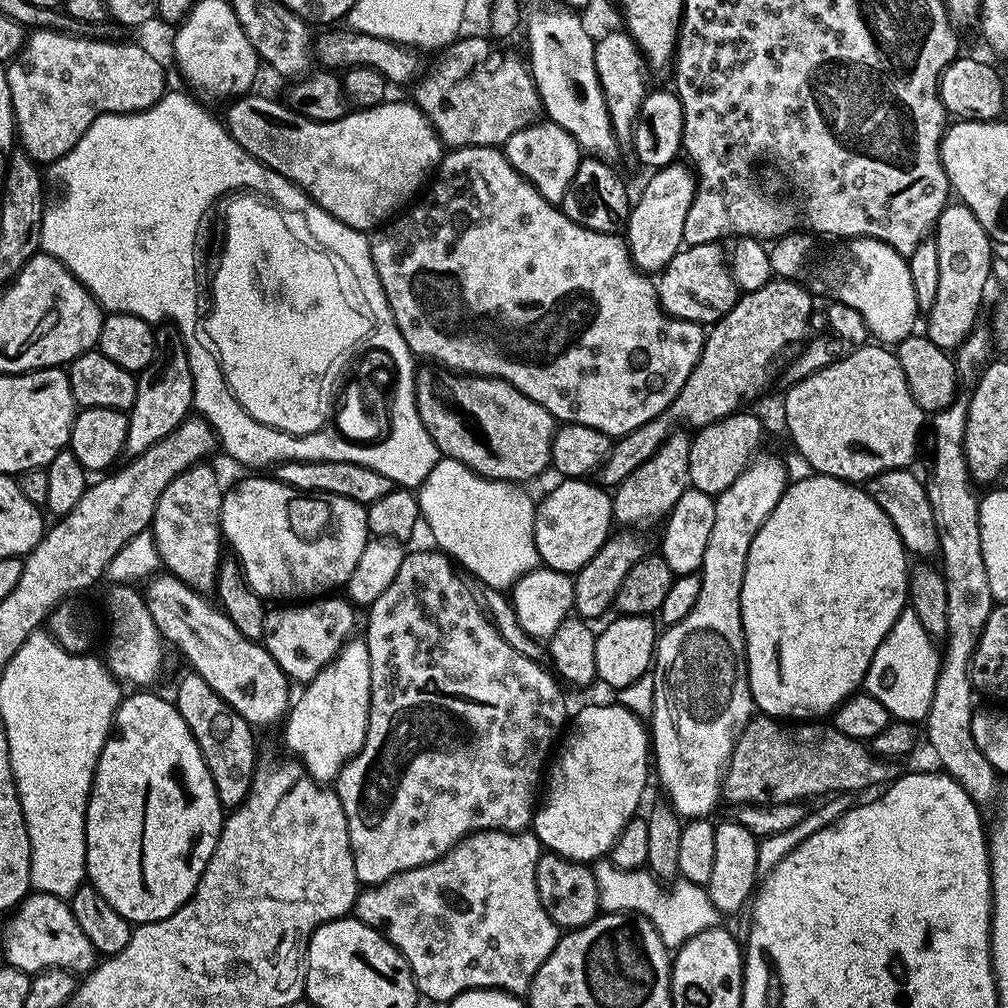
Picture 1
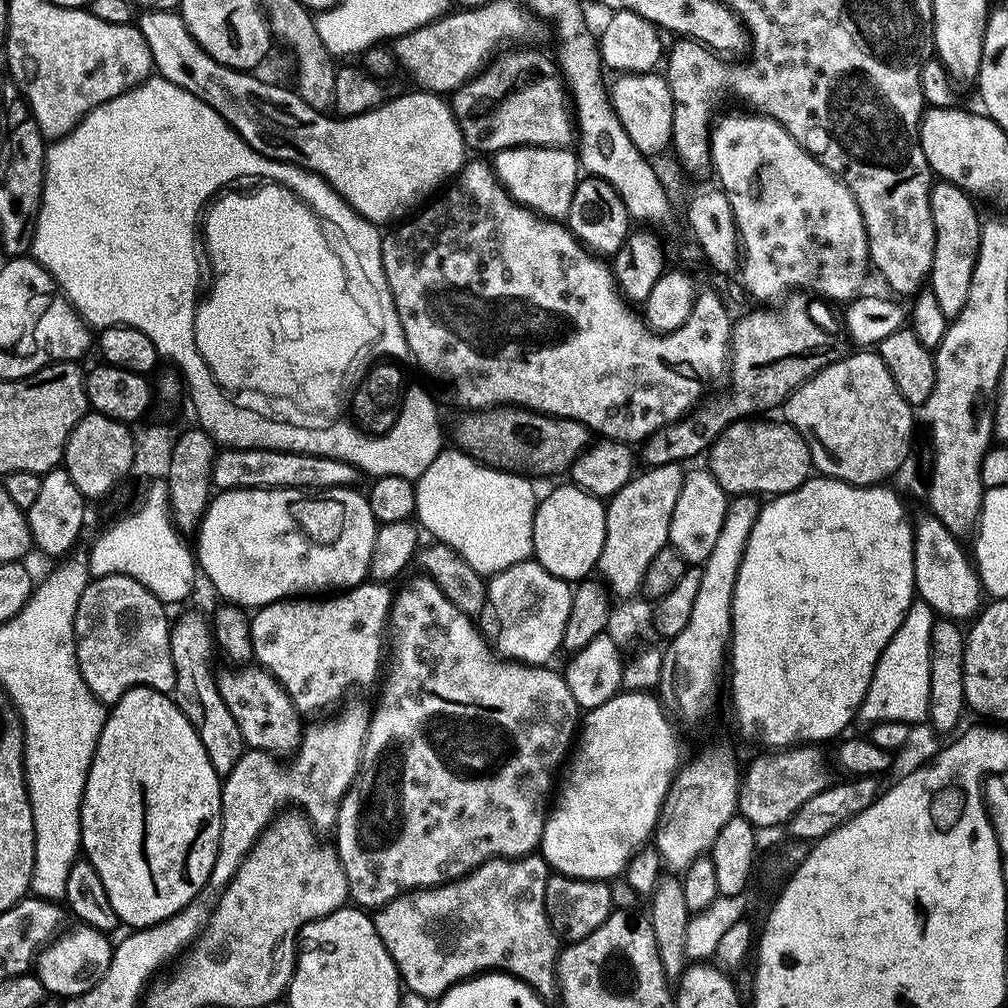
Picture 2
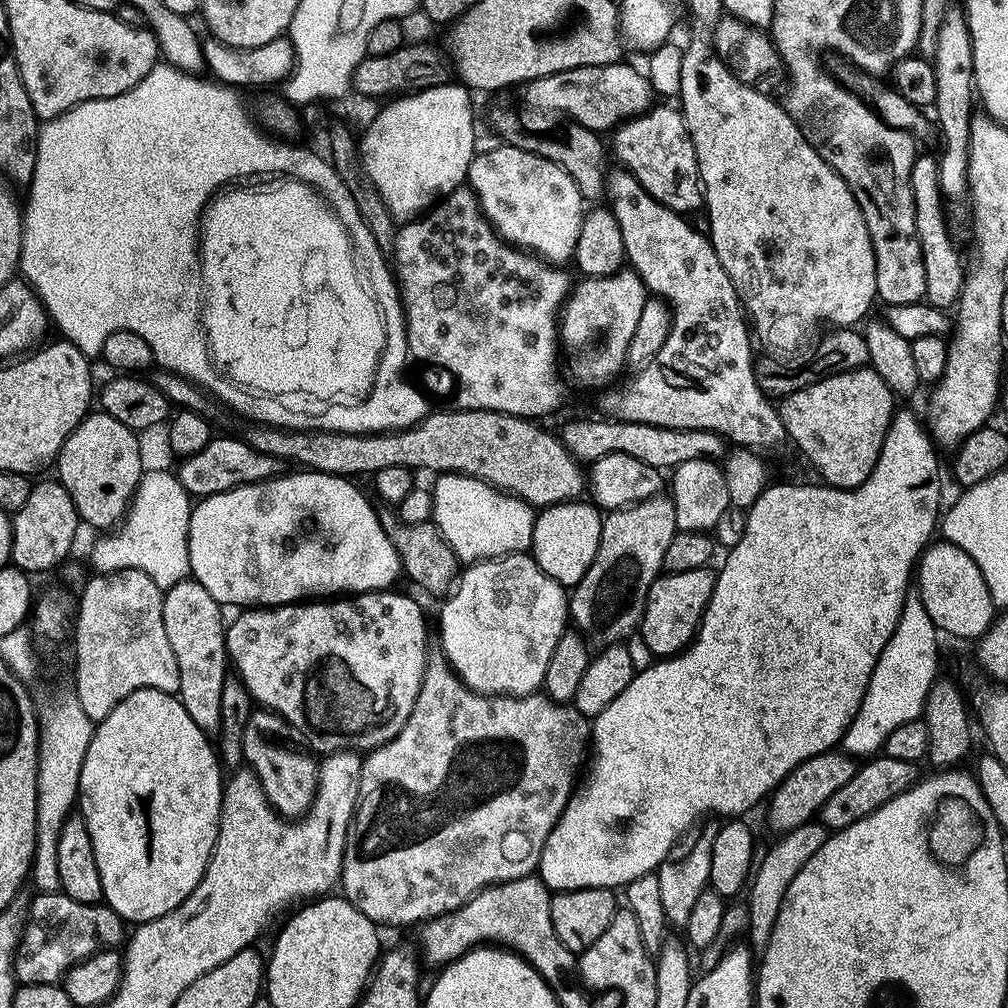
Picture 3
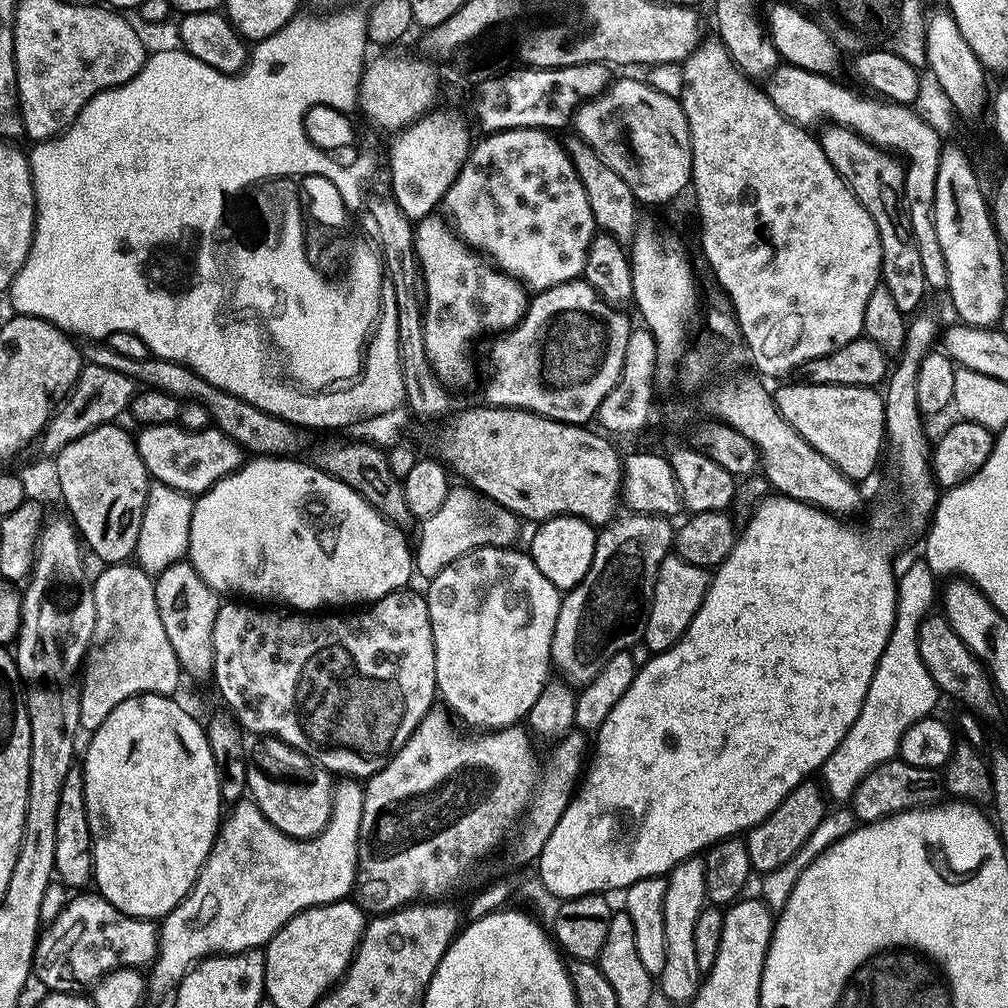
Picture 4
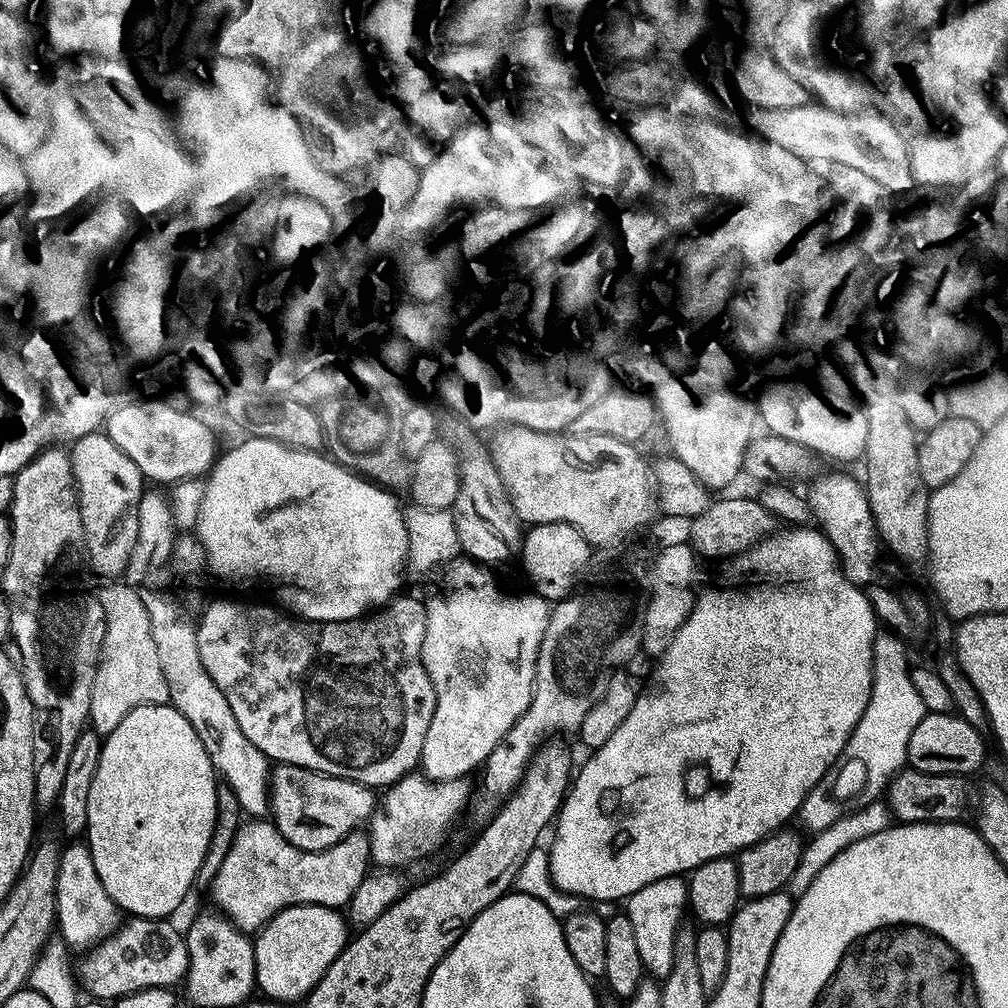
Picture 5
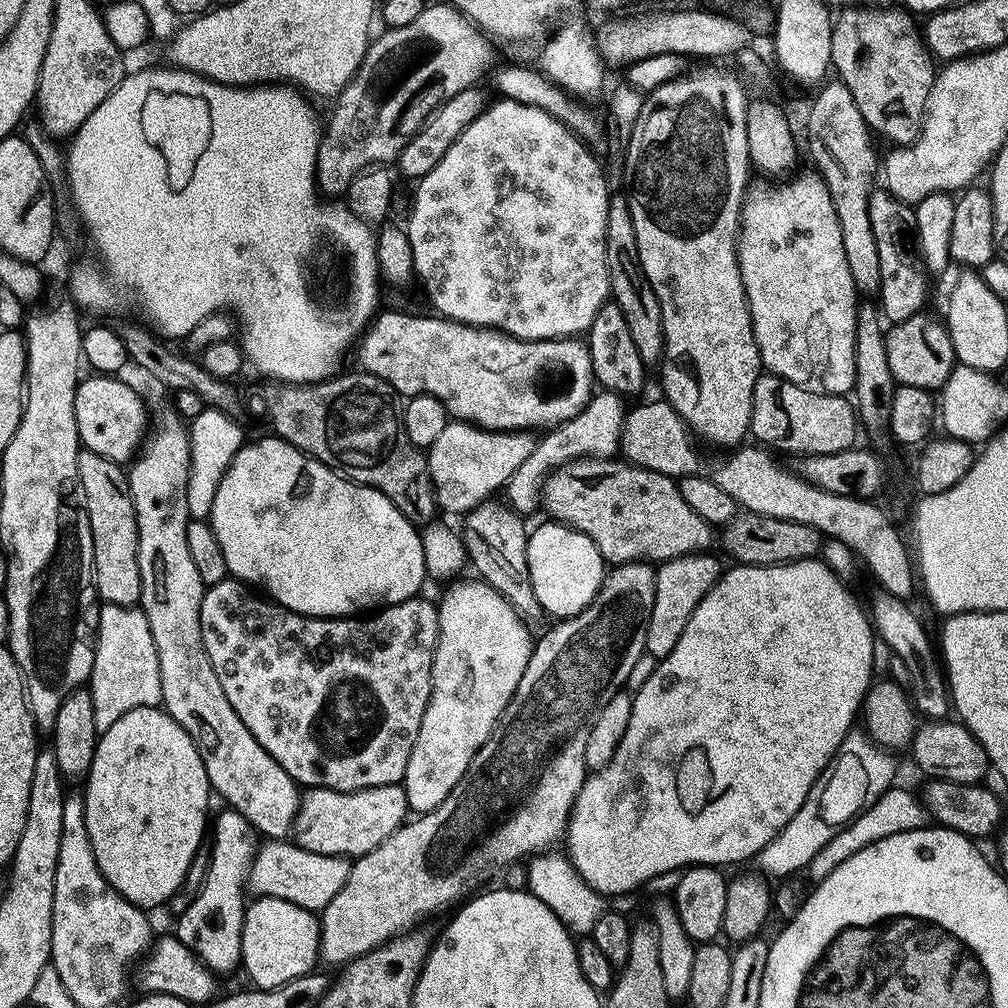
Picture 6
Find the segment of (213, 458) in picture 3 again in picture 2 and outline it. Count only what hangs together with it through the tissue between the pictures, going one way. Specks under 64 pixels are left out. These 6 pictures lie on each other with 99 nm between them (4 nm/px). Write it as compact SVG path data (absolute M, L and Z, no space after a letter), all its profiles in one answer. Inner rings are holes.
M226 448L212 464L212 483L221 491L234 488L303 488L320 491L357 485L359 469L344 460L326 456L294 454L290 451Z

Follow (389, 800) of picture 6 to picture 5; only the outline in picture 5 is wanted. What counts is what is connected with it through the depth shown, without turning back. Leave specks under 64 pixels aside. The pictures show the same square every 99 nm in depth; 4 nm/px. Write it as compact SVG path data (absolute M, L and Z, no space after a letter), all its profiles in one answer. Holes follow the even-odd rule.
M280 764L277 769L270 774L272 820L291 845L307 852L328 849L372 819L378 796L367 784L337 776L323 776L321 772L293 764Z

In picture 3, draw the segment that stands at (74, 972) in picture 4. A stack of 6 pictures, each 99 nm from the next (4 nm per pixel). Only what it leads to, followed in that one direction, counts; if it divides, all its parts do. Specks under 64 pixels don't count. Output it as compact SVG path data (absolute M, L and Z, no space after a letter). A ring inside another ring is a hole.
M62 891L33 895L20 946L14 957L17 981L20 984L60 984L75 964L87 960L101 949L123 945L126 940L124 928L125 921L103 902L74 902L74 898Z

